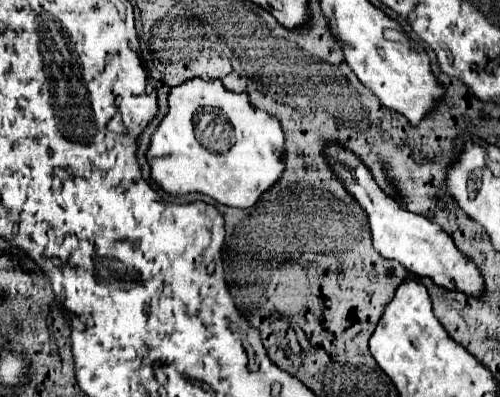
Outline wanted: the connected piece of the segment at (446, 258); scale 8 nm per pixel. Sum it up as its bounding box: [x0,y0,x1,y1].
[324,139,484,295]

